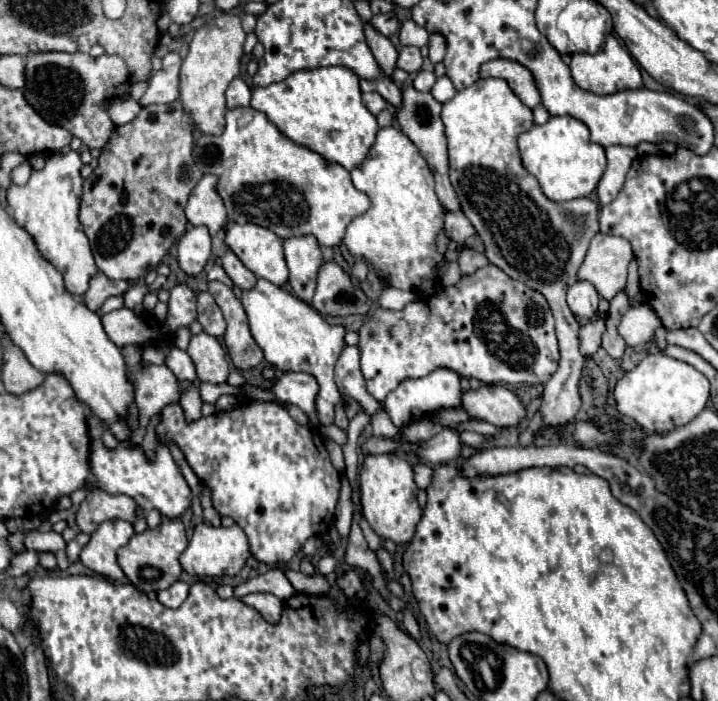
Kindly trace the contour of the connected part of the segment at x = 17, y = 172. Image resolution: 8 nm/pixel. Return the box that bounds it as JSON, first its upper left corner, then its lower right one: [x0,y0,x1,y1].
[13,160,33,186]

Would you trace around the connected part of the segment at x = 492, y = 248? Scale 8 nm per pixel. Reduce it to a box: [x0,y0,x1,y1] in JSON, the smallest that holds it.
[441,78,599,442]

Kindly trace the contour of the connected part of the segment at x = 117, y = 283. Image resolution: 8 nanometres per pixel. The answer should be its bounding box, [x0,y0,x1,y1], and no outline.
[85,272,129,312]

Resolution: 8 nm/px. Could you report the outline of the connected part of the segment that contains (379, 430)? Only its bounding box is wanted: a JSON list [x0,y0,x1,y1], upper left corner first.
[371,404,401,438]

